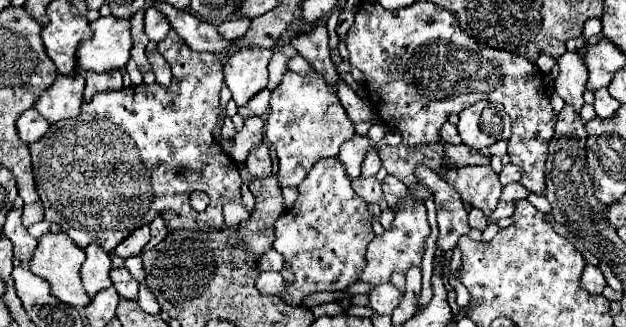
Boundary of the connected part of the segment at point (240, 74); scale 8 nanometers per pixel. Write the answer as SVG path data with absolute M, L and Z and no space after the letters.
M239 48L229 54L223 74L237 106L245 106L259 90L267 86L267 64L273 50Z

